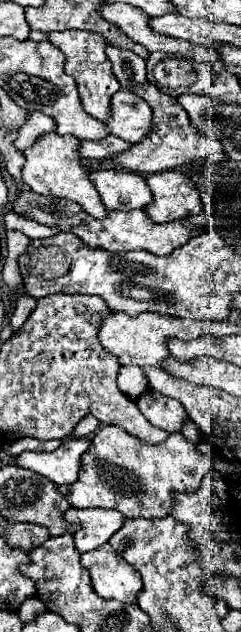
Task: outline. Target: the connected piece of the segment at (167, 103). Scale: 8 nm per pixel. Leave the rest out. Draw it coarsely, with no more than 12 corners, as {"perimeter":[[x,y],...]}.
{"perimeter":[[131,88],[153,108],[149,136],[113,160],[157,174],[193,160],[221,163],[217,138],[199,134],[177,98]]}

